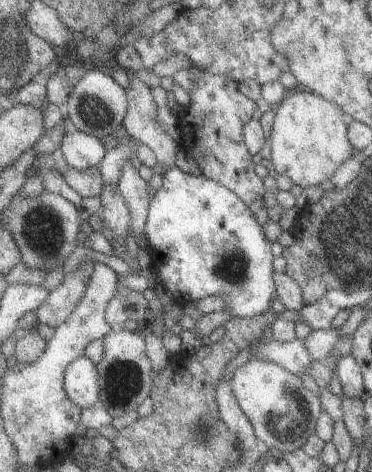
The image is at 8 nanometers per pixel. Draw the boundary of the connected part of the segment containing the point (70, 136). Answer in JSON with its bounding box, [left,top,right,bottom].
[60,127,106,170]

